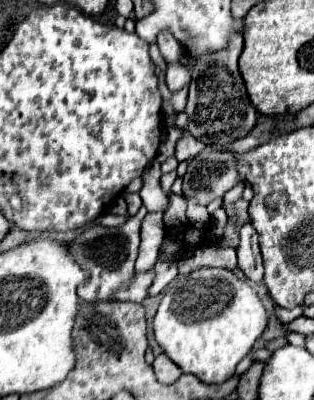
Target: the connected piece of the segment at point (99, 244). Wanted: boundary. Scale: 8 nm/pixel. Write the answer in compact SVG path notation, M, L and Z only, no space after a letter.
M142 205L137 215L129 217L129 221L123 227L109 229L109 227L93 225L91 229L77 235L75 241L69 243L71 253L77 259L77 263L91 271L91 279L77 289L79 299L83 299L85 303L115 301L115 293L129 287L129 283L135 275L135 259L137 259L137 249L139 249L139 229L141 229L141 221L147 213L147 209Z

